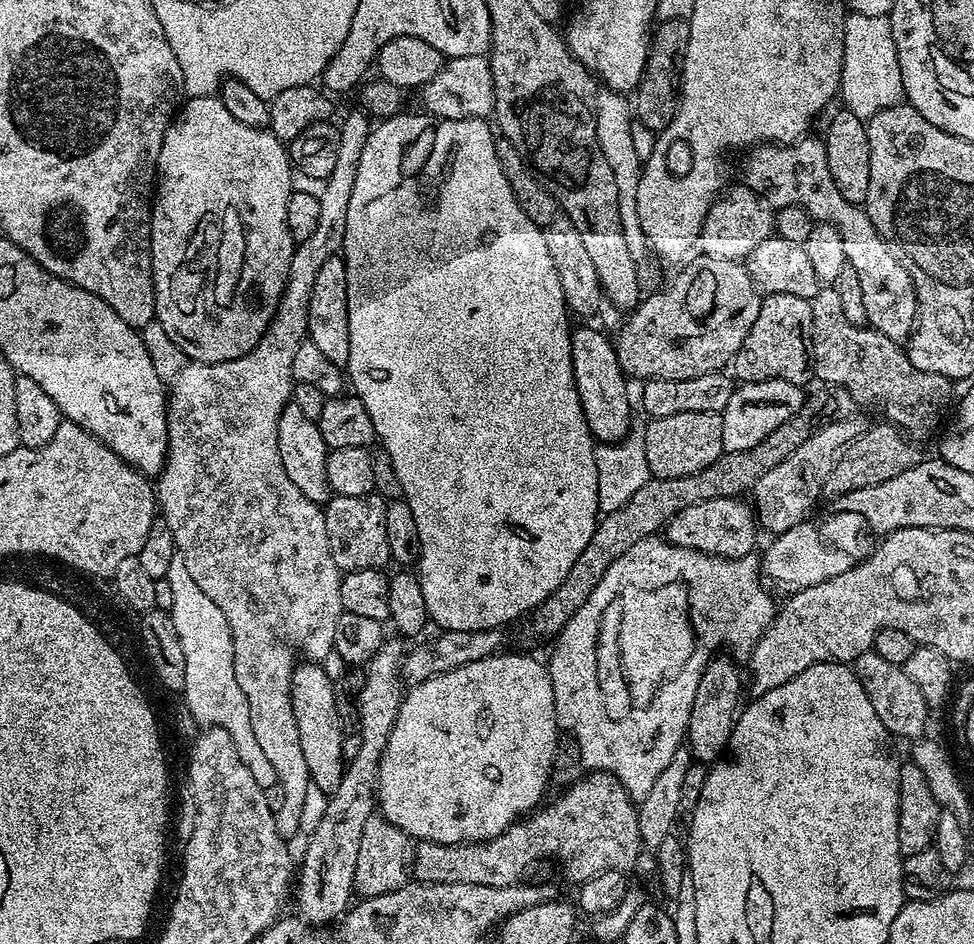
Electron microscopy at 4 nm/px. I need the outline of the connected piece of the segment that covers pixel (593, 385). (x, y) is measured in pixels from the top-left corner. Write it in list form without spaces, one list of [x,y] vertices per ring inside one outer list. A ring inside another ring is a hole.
[[[576,326],[572,329],[574,378],[578,398],[582,402],[582,410],[586,414],[586,422],[590,426],[593,437],[601,444],[614,444],[628,436],[632,428],[630,427],[632,408],[628,405],[629,381],[618,362],[616,345],[610,339],[609,333],[599,327],[596,328]]]

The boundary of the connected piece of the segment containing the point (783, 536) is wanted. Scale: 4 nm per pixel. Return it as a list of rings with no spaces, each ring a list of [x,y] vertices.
[[[835,511],[817,520],[803,520],[798,526],[790,526],[790,530],[773,535],[772,545],[764,552],[764,560],[762,556],[763,575],[791,594],[818,586],[818,582],[826,582],[826,578],[846,574],[846,570],[862,563],[874,547],[874,536],[868,523],[857,512]]]

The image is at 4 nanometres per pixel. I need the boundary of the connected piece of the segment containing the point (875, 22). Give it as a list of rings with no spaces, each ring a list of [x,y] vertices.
[[[853,11],[845,15],[844,61],[838,96],[826,102],[822,113],[825,121],[833,120],[846,107],[850,114],[867,122],[874,114],[878,114],[878,110],[886,110],[905,99],[902,70],[898,66],[898,50],[894,46],[892,22],[888,16],[871,16]]]

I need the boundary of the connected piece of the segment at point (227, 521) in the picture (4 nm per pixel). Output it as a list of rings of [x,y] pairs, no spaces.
[[[355,110],[344,121],[339,121],[341,141],[338,147],[338,162],[334,170],[326,180],[326,190],[320,198],[320,213],[318,226],[314,234],[306,238],[306,242],[296,244],[292,249],[290,258],[290,274],[286,282],[286,290],[280,299],[280,305],[276,316],[270,322],[266,334],[242,358],[234,358],[226,362],[198,362],[197,360],[185,363],[182,374],[174,378],[174,382],[166,392],[166,411],[168,414],[168,457],[164,463],[158,479],[154,484],[154,491],[158,501],[159,515],[170,526],[170,534],[174,534],[176,550],[181,560],[186,564],[194,581],[198,582],[199,589],[203,591],[222,610],[226,616],[233,636],[233,666],[234,675],[238,685],[245,694],[246,704],[250,712],[250,725],[254,732],[255,741],[261,746],[262,752],[266,754],[267,761],[274,768],[274,774],[282,786],[282,806],[276,811],[276,829],[278,834],[285,838],[291,838],[300,832],[299,819],[302,813],[302,805],[306,803],[306,792],[310,783],[310,770],[306,770],[306,757],[302,754],[302,742],[298,738],[298,722],[294,722],[294,706],[292,705],[292,671],[295,670],[298,658],[320,658],[316,656],[332,656],[334,652],[334,626],[338,626],[340,613],[344,611],[342,606],[342,590],[340,589],[341,570],[334,562],[330,554],[330,542],[326,538],[326,522],[324,521],[324,509],[321,505],[310,502],[294,482],[290,482],[286,474],[286,466],[282,466],[282,454],[278,454],[278,418],[282,418],[282,410],[289,404],[292,398],[292,367],[294,366],[294,354],[298,354],[298,346],[303,340],[308,339],[308,311],[310,310],[310,293],[314,290],[314,282],[323,264],[337,255],[343,249],[344,235],[346,234],[346,209],[350,207],[350,193],[354,190],[354,174],[358,174],[358,158],[362,158],[362,146],[366,146],[366,138],[371,134],[374,127],[373,121],[363,111]]]

